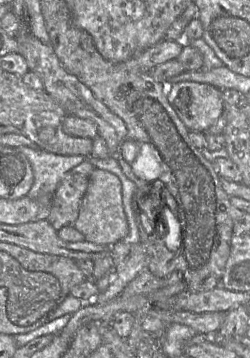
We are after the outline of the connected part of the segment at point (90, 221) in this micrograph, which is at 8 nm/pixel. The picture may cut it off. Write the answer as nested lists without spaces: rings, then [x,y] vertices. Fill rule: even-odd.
[[[99,168],[93,170],[73,226],[84,235],[86,241],[95,244],[112,246],[126,237],[129,228],[123,209],[122,184],[115,174]]]

